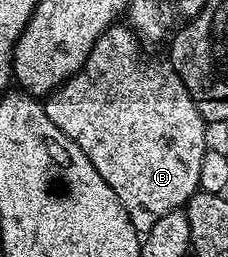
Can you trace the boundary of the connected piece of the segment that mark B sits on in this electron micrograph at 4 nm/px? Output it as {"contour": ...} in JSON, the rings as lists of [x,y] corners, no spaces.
{"contour":[[[128,25],[108,26],[103,36],[95,40],[83,68],[48,95],[43,105],[47,116],[51,116],[51,124],[83,148],[87,160],[95,164],[95,172],[119,196],[138,235],[144,236],[167,212],[182,209],[198,193],[199,168],[207,149],[207,123],[168,61],[148,62],[141,55],[141,46],[142,39]]]}

